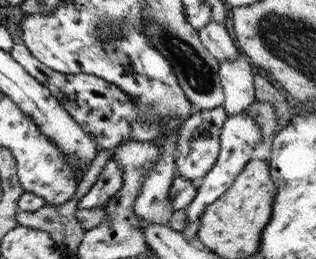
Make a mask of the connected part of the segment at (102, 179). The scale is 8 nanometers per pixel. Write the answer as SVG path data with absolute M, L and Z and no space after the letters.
M110 157L92 187L78 200L76 208L81 210L82 208L102 207L121 188L122 174L121 167L117 166L117 163Z

